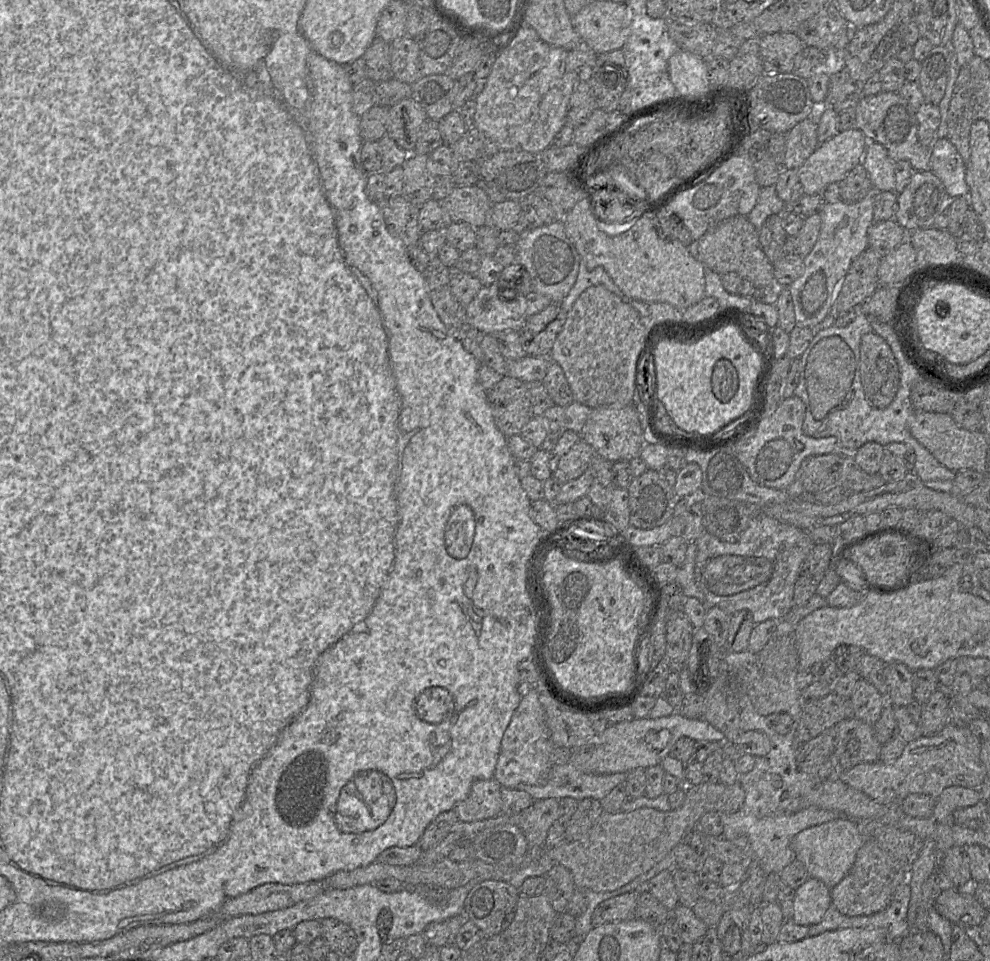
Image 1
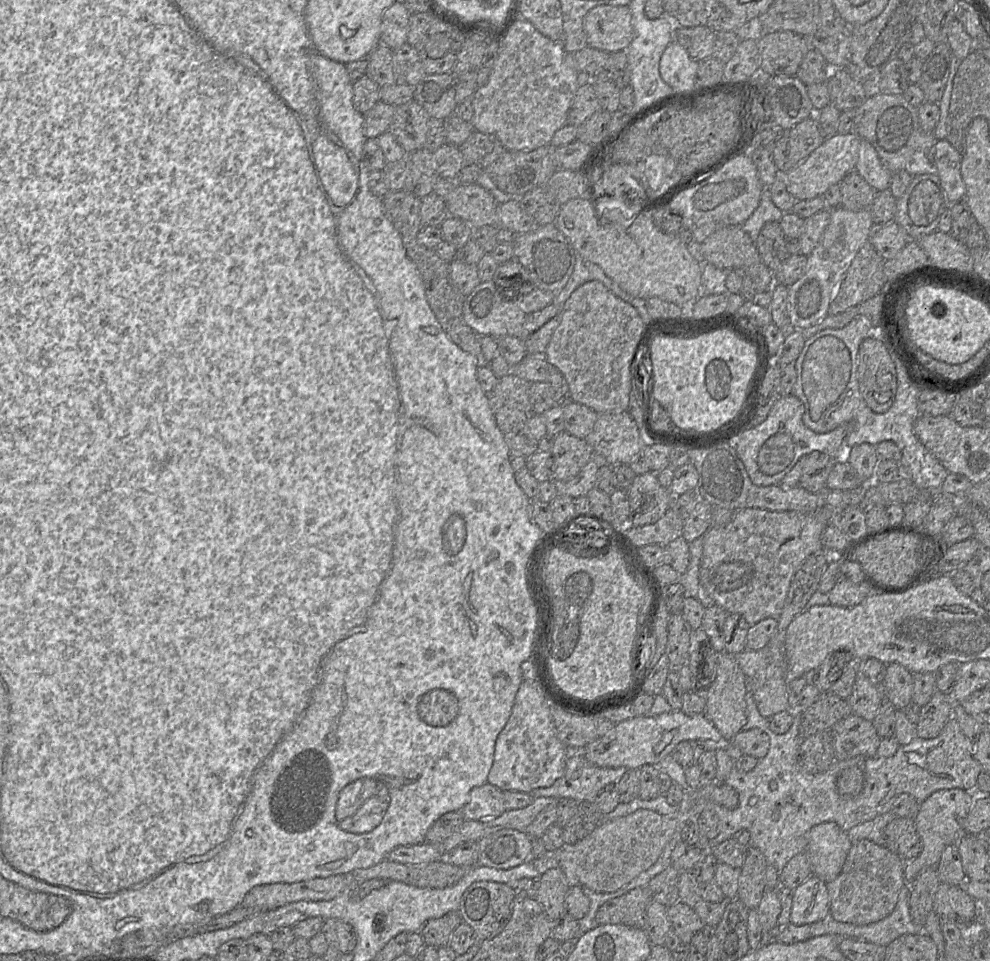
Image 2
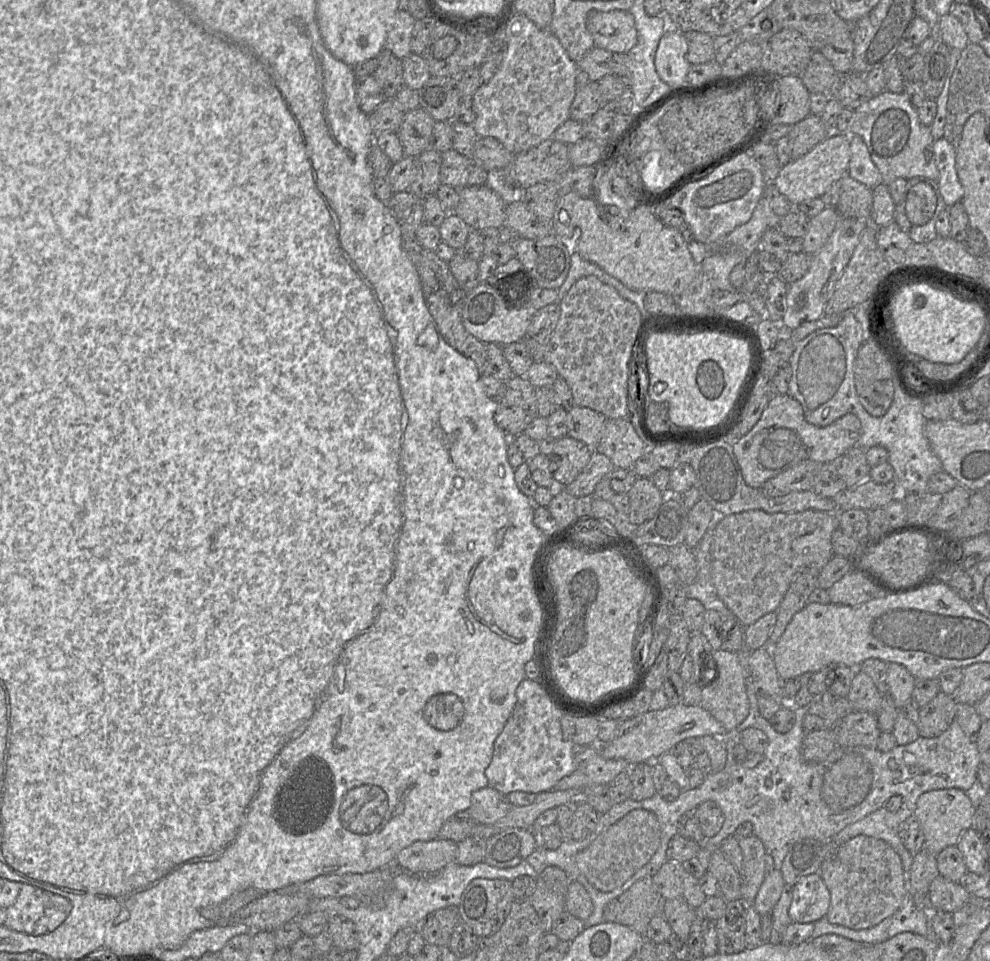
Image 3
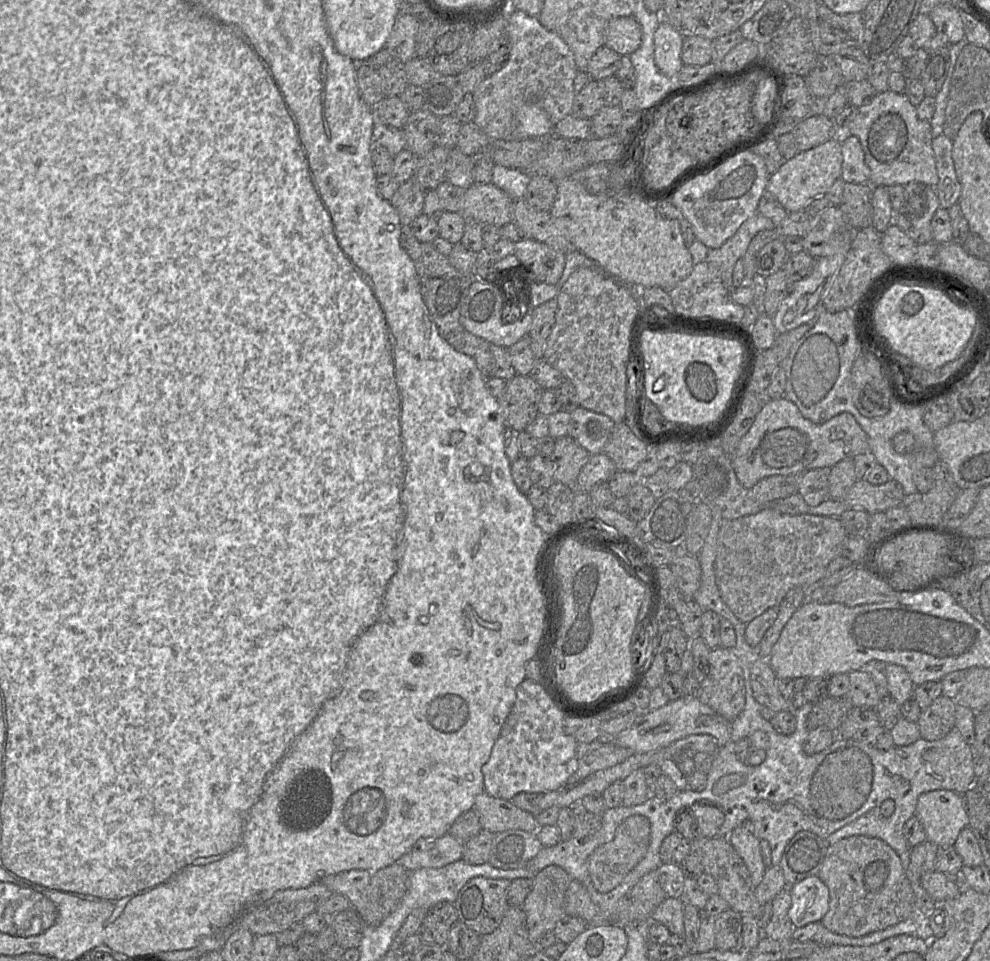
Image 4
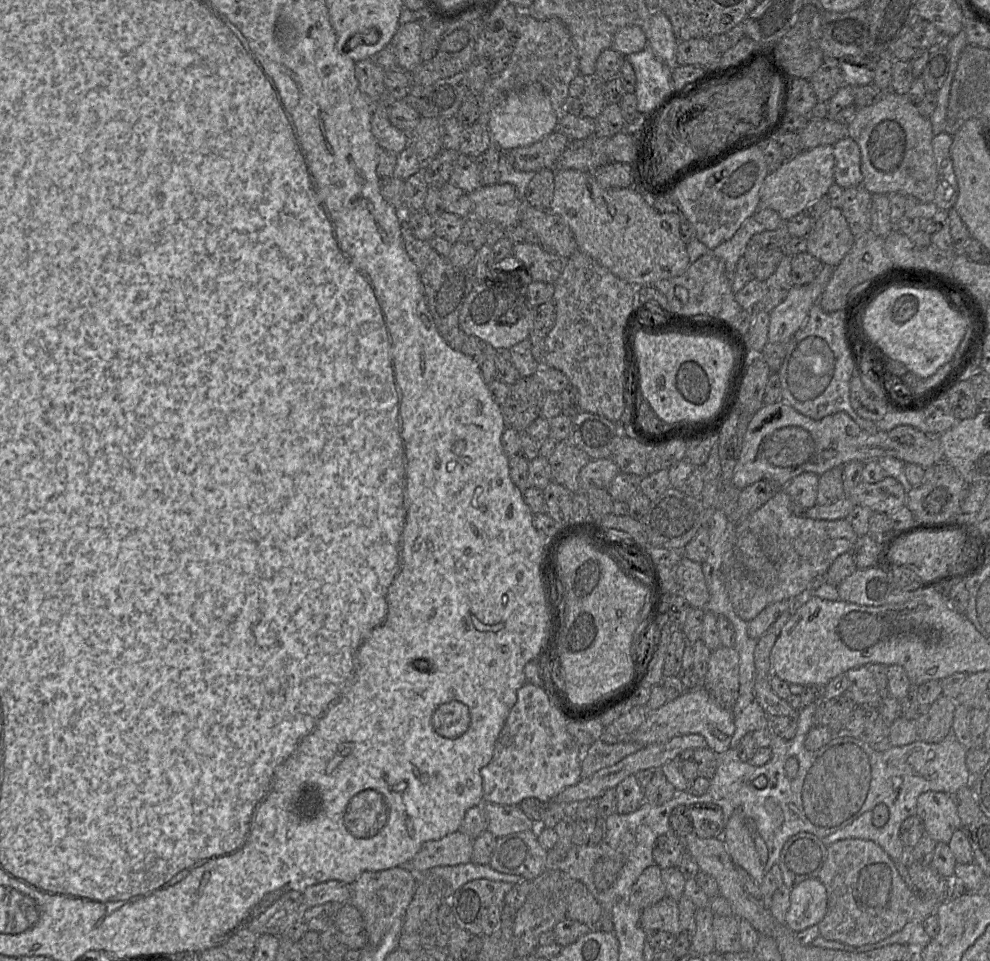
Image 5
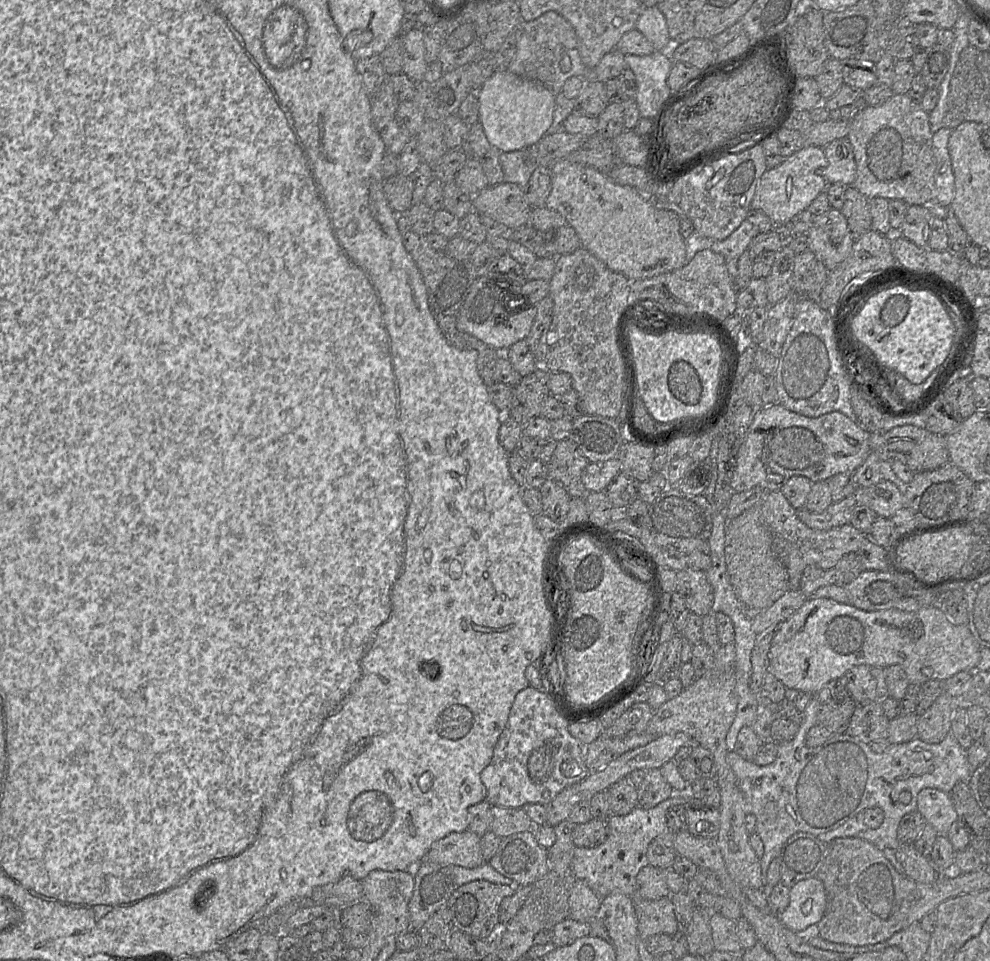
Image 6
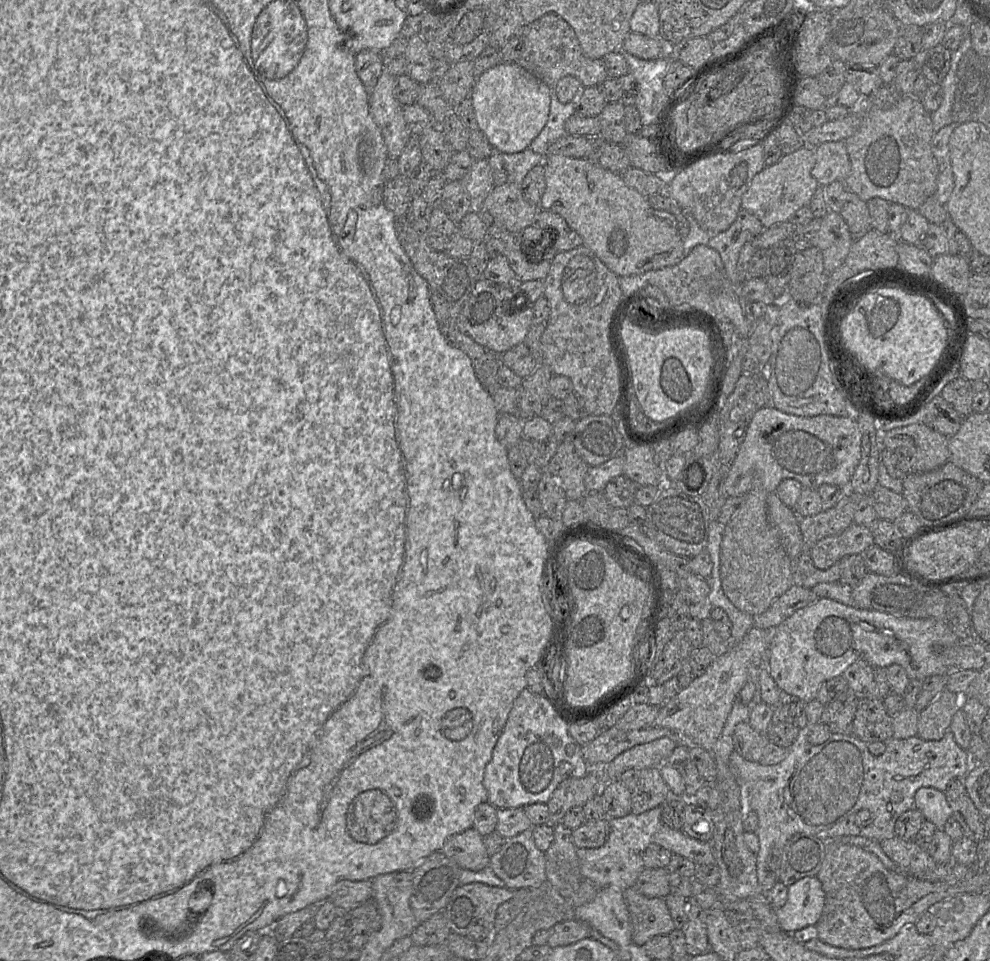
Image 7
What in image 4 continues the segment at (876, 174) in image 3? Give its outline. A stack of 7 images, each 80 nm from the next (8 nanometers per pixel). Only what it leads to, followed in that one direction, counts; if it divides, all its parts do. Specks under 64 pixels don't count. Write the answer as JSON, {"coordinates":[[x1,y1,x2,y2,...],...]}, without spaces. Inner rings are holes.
{"coordinates":[[850,134,838,135,843,157,841,180,844,183,870,183,870,170,865,162,864,151,859,139]]}

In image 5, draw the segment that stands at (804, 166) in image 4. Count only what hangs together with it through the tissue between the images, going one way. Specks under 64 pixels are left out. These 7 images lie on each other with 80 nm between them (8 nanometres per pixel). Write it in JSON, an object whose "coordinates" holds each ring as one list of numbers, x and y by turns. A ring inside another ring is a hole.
{"coordinates":[[833,145,803,149,793,158,786,160,777,170,768,173,761,189,760,207,774,210,783,222,805,212,809,205,825,196,835,183,834,166]]}

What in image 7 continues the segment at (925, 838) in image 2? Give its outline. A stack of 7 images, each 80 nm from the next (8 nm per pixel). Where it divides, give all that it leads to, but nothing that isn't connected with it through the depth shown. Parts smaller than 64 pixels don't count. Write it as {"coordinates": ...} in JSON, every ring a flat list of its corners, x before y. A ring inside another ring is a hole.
{"coordinates":[[921,787,915,792,914,807,937,829,943,829,945,822,952,816,944,792,932,787]]}

